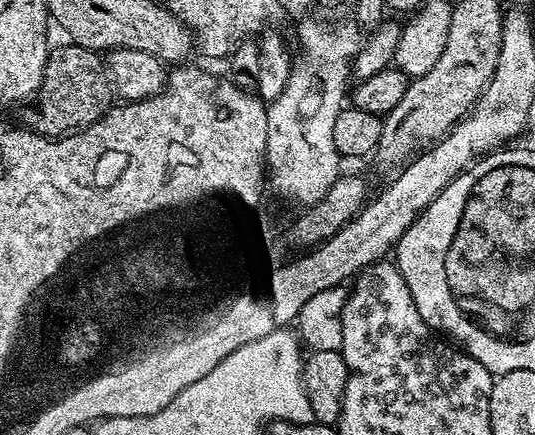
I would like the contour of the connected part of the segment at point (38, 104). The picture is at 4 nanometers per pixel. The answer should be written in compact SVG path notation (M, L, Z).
M69 42L67 46L55 47L48 53L45 72L42 76L42 83L39 85L38 92L33 99L33 103L28 105L23 118L24 125L37 134L45 135L52 140L60 137L66 137L72 133L78 133L80 130L100 119L111 109L115 93L110 80L110 75L106 65L100 60L102 58L96 51L79 47Z

